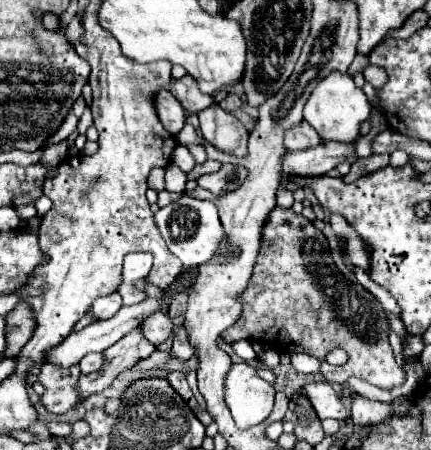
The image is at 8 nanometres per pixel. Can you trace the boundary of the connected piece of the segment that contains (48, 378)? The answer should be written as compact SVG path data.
M44 366L38 374L38 382L44 386L44 394L40 396L40 404L60 416L66 414L76 402L78 392L74 392L74 384L78 382L78 366L74 368L50 368Z

